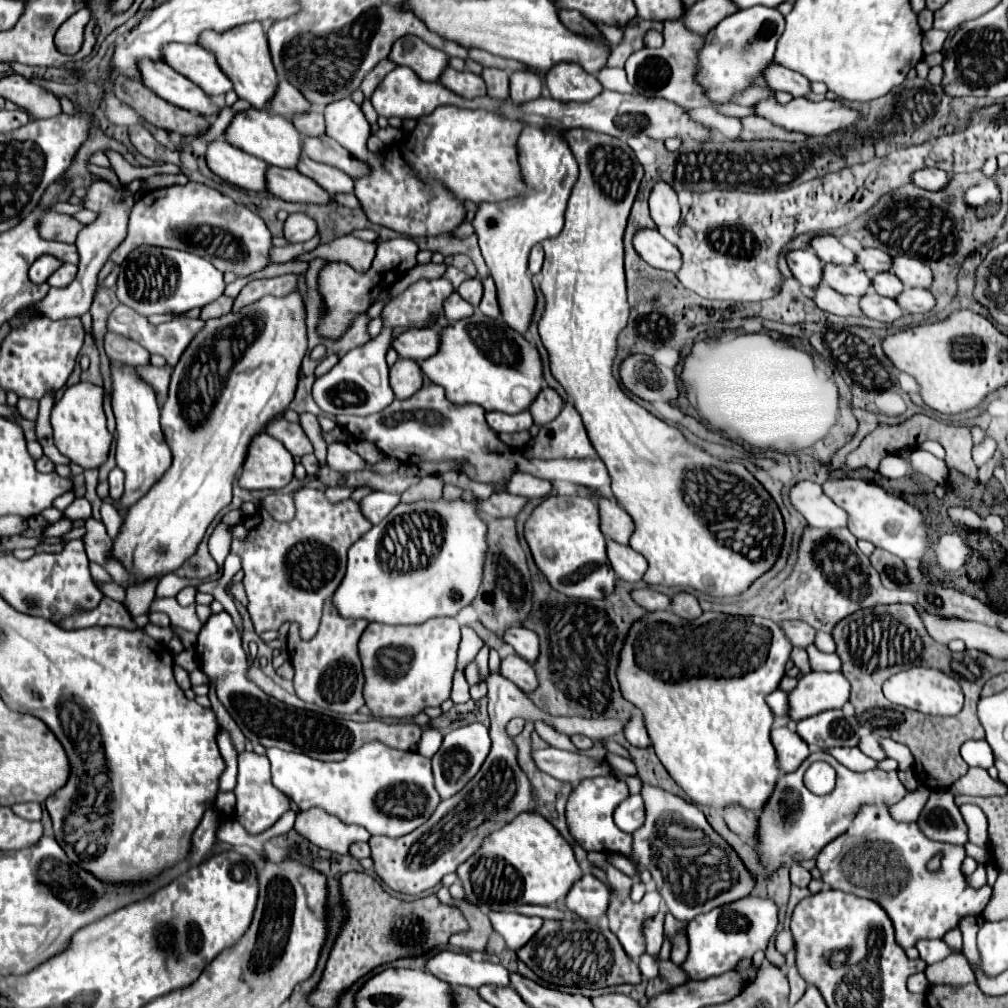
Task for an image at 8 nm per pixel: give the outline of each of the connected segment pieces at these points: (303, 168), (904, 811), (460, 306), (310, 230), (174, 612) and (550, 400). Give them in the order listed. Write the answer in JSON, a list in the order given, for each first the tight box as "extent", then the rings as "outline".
[{"extent":[297,156,355,194],"outline":[[[307,156],[301,158],[301,166],[297,166],[297,170],[301,174],[313,178],[329,194],[331,192],[333,194],[353,194],[353,190],[355,190],[353,180],[345,172],[341,172],[341,170],[337,170],[333,166],[323,166],[321,162],[313,162]]]},{"extent":[891,784,931,822],"outline":[[[919,784],[917,790],[907,792],[907,796],[891,808],[893,818],[897,818],[899,822],[911,822],[911,820],[915,822],[921,816],[921,810],[925,808],[929,794],[931,794],[931,790],[927,790],[927,786],[923,786],[923,784]]]},{"extent":[445,292,475,322],"outline":[[[457,292],[449,296],[449,302],[445,302],[445,316],[453,322],[457,322],[461,318],[469,318],[469,314],[473,314],[473,312],[475,312],[475,308],[469,302],[465,302]]]},{"extent":[285,212,317,242],"outline":[[[299,212],[299,214],[289,214],[285,222],[285,238],[289,242],[307,242],[317,234],[317,222],[315,218]]]},{"extent":[149,598,201,634],"outline":[[[155,598],[151,602],[149,612],[165,612],[171,618],[171,624],[177,624],[183,630],[189,630],[195,634],[201,630],[201,622],[195,614],[195,606],[183,608],[177,604],[175,598]]]},{"extent":[531,388,563,426],"outline":[[[545,388],[539,396],[537,396],[537,402],[533,402],[531,406],[531,416],[533,416],[533,422],[537,426],[545,426],[547,422],[555,420],[559,416],[559,412],[563,410],[563,400],[559,398],[559,394],[551,388]]]}]

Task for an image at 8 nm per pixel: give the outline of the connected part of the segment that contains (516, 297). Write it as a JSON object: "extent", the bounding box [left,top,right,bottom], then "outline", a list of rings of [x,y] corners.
{"extent":[471,126,577,334],"outline":[[[525,126],[517,138],[523,192],[501,202],[483,202],[471,220],[479,238],[479,248],[497,284],[503,320],[513,330],[525,334],[535,308],[535,290],[527,274],[527,258],[535,244],[555,238],[563,228],[563,212],[573,184],[577,182],[577,162],[563,138],[555,130]]]}

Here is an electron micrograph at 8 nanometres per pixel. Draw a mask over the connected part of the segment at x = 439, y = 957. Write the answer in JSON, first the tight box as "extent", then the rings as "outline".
{"extent":[427,950,511,990],"outline":[[[443,950],[431,956],[427,970],[451,986],[467,986],[471,990],[479,990],[485,984],[511,988],[511,972],[505,966],[487,960],[473,960],[463,952]]]}

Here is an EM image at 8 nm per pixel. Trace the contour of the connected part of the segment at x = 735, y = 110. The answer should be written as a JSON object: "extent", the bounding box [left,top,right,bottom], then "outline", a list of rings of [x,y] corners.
{"extent":[713,106,755,118],"outline":[[[713,106],[713,108],[717,108],[717,112],[721,112],[721,114],[727,114],[727,116],[739,116],[739,118],[755,114],[753,108],[745,108],[745,106],[725,106],[725,110],[721,110],[721,106]]]}

